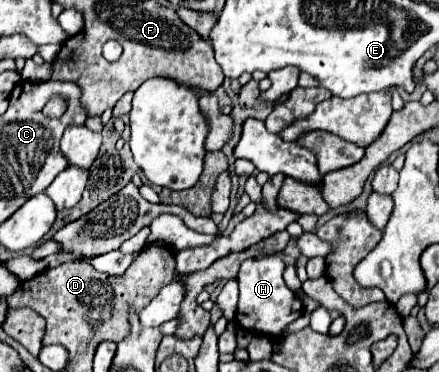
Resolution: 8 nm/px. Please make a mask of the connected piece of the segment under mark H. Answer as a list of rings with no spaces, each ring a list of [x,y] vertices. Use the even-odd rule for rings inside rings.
[[[262,256],[262,258],[250,258],[242,262],[238,272],[240,282],[240,302],[238,302],[238,314],[236,320],[240,328],[254,330],[264,336],[280,336],[282,330],[302,316],[302,302],[296,298],[296,294],[286,286],[282,274],[286,264],[280,256]]]

